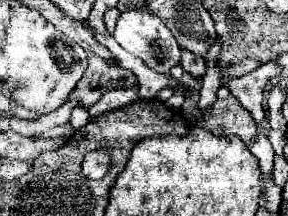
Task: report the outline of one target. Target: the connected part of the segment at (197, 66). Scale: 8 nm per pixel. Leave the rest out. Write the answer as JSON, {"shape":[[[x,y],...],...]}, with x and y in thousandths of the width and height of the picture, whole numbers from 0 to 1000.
{"shape":[[[632,222],[632,315],[646,324],[646,333],[660,333],[674,361],[701,361],[708,352],[708,333],[715,333],[715,278],[708,269],[694,269],[694,259],[681,259],[681,250],[667,250],[660,231],[646,231],[646,222]]]}

